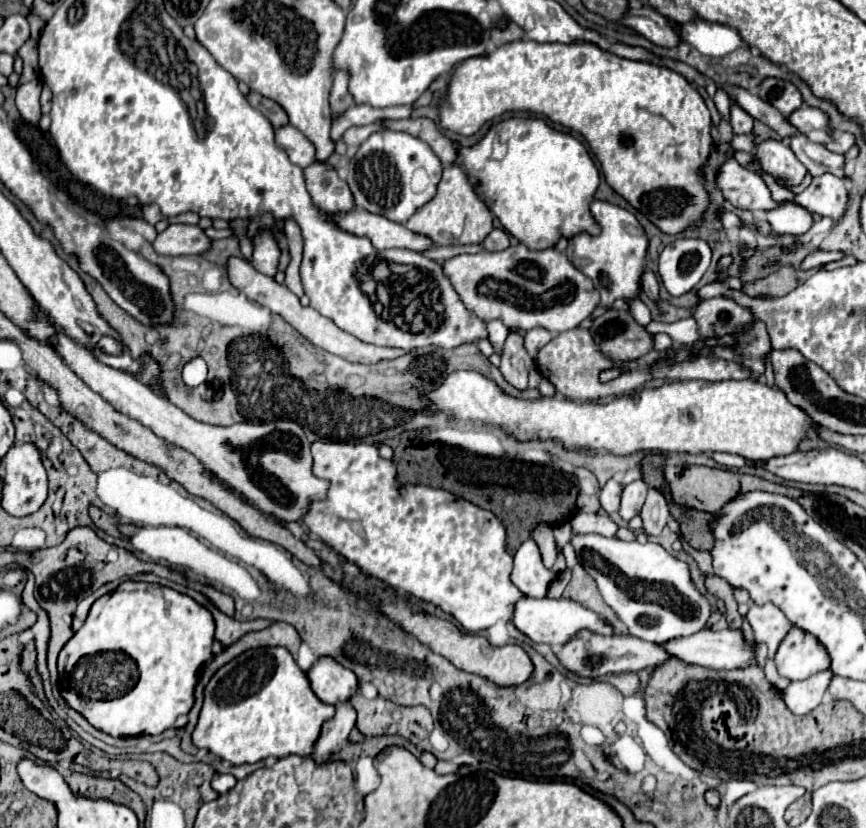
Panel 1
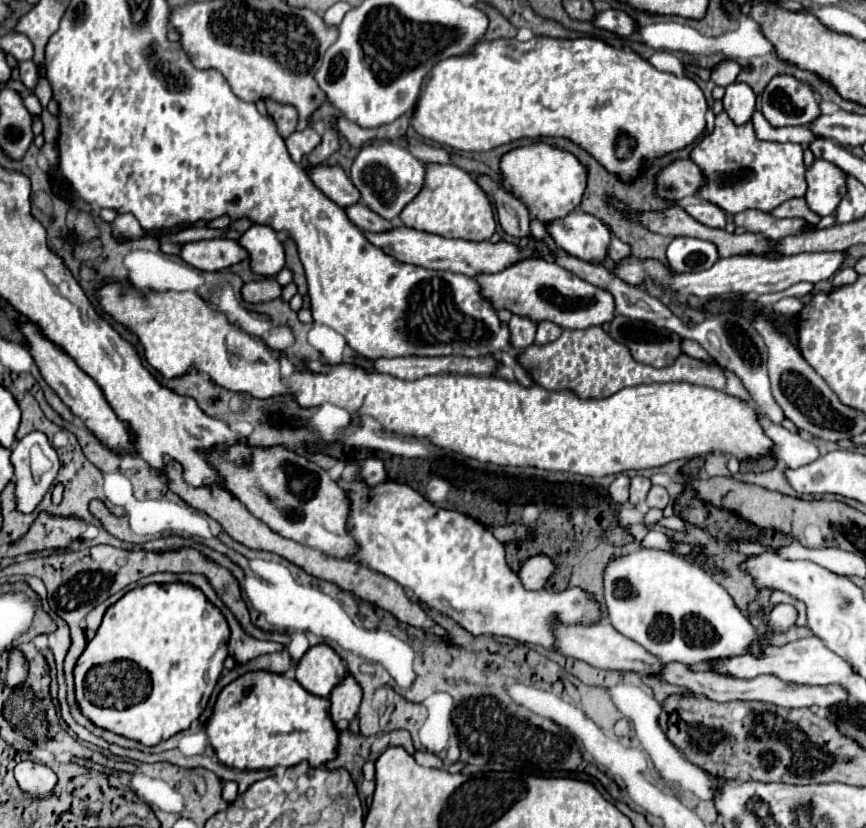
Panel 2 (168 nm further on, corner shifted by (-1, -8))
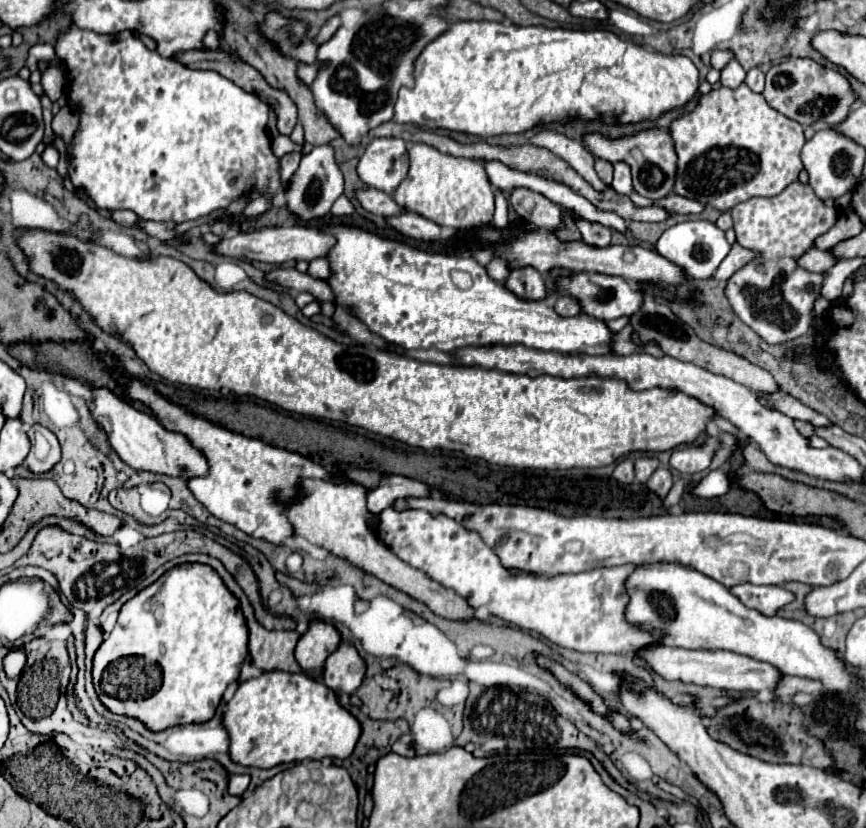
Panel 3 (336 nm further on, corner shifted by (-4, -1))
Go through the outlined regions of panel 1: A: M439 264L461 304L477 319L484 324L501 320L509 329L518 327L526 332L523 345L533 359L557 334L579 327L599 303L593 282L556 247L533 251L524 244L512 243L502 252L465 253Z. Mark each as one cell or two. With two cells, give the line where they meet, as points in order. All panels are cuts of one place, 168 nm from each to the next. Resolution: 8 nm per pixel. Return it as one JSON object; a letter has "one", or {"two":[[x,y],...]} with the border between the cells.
{"A":{"two":[[525,331],[533,327],[544,327],[553,336]]}}

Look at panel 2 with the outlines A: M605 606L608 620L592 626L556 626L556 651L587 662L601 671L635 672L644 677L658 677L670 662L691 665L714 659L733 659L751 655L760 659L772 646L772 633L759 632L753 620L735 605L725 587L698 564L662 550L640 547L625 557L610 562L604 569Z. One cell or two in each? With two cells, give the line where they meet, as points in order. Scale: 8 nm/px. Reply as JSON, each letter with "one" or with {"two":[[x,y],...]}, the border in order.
{"A":{"two":[[606,620],[619,632],[657,655],[666,664]]}}

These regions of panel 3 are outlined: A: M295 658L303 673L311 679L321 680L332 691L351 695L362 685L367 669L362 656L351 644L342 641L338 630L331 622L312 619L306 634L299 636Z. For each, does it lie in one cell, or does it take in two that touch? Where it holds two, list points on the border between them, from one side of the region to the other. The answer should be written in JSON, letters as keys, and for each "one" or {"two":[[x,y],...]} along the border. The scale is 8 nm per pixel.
{"A":{"two":[[342,641],[323,662],[322,680]]}}

